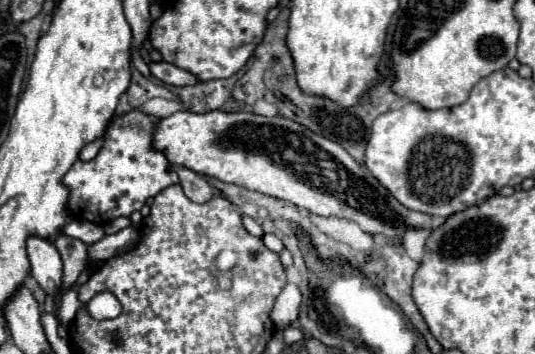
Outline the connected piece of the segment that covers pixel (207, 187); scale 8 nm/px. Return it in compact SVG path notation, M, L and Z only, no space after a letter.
M181 168L179 170L179 178L181 178L181 188L185 192L185 196L193 202L209 202L211 198L215 196L223 196L221 190L217 190L215 186L211 186L201 174L193 172L193 170L187 170L187 168Z

